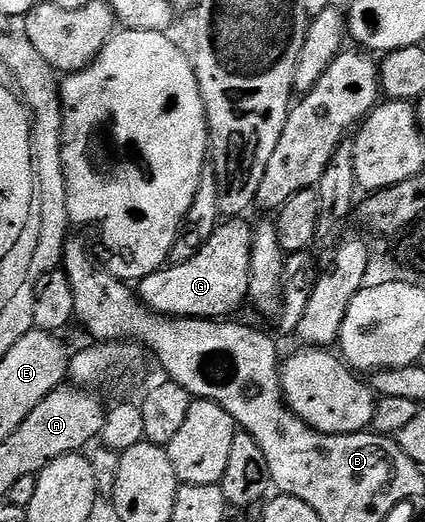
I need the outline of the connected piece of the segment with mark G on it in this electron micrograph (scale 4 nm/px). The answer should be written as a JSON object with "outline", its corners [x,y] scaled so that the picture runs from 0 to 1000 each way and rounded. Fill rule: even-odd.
{"outline":[[[569,420],[525,421],[442,504],[369,515],[322,540],[322,567],[384,607],[532,611],[551,603],[569,582],[581,582],[588,567],[584,527],[598,450],[591,433],[574,425]]]}

